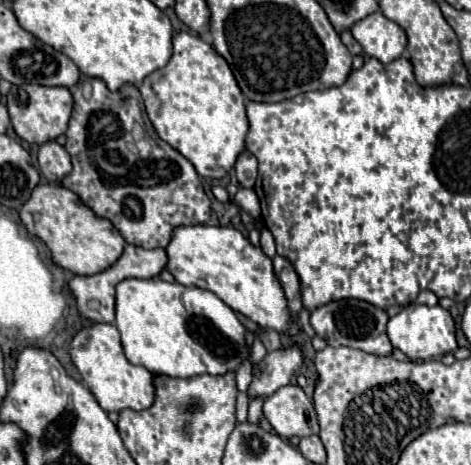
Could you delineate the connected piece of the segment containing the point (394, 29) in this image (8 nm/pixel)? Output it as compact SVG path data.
M381 11L367 15L351 27L353 37L361 43L363 51L369 57L379 59L381 63L389 63L403 55L407 47L405 31L387 19Z

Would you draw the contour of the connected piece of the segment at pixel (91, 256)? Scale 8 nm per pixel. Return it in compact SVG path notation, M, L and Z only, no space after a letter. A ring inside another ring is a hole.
M59 183L37 185L35 193L21 207L19 217L27 231L45 241L51 251L53 263L75 275L95 275L111 267L123 253L125 239L111 225L111 221L97 217L81 199Z

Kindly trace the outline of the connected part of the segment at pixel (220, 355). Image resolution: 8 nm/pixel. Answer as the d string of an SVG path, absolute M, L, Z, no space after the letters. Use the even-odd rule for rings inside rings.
M157 277L153 279L125 279L117 287L115 297L115 327L121 333L121 345L125 357L149 369L153 375L169 377L193 377L193 375L223 375L237 371L243 357L251 357L245 345L245 325L239 321L235 311L227 307L215 293L199 287L185 287L179 283L167 283Z

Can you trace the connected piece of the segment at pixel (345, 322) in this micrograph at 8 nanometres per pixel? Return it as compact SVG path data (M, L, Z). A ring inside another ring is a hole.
M343 299L343 301L333 301L327 305L321 305L311 313L311 327L315 333L327 341L331 347L353 347L365 353L373 355L389 355L393 351L385 325L387 325L387 313L383 309L377 309L365 301L357 299Z

